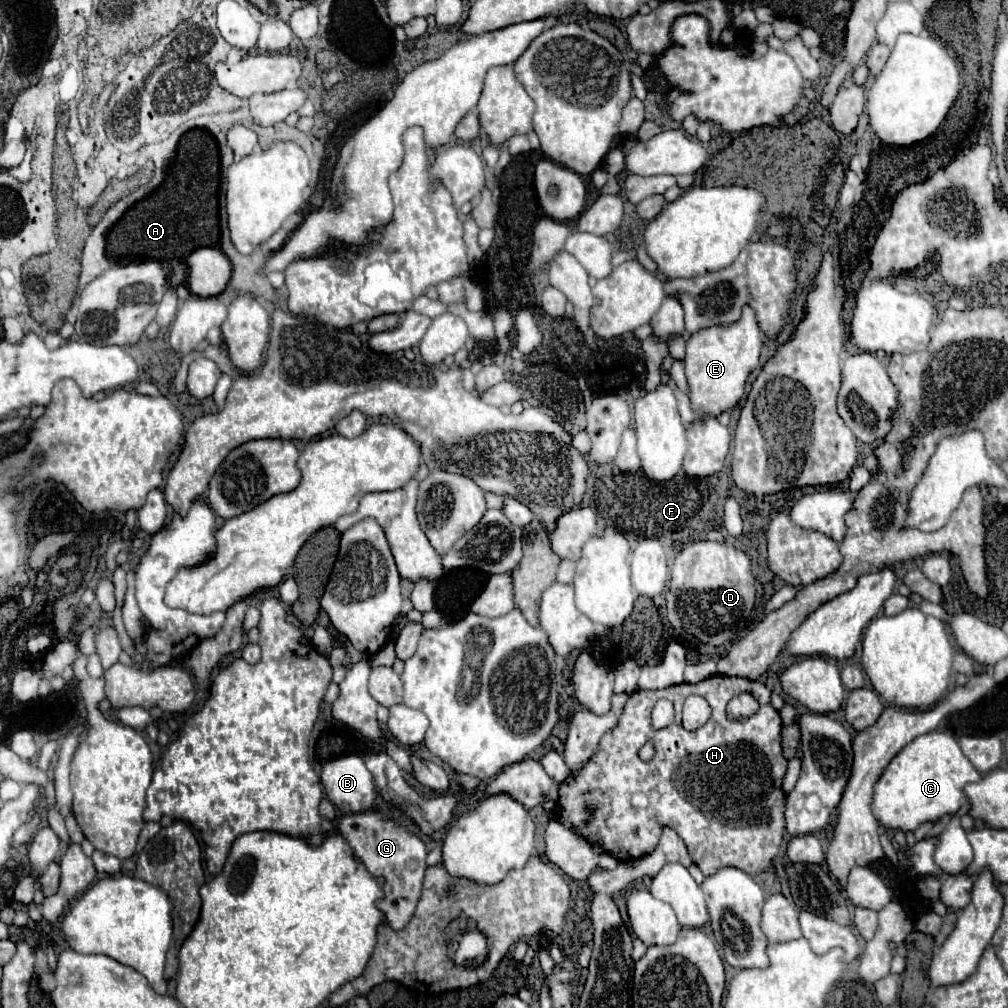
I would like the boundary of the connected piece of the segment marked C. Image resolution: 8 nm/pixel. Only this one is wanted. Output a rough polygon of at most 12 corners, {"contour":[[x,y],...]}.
{"contour":[[950,732],[906,744],[874,788],[884,828],[956,814],[982,774]]}

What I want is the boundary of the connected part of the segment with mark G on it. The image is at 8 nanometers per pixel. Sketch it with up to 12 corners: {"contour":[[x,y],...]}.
{"contour":[[380,810],[338,824],[402,930],[420,900],[426,844]]}

